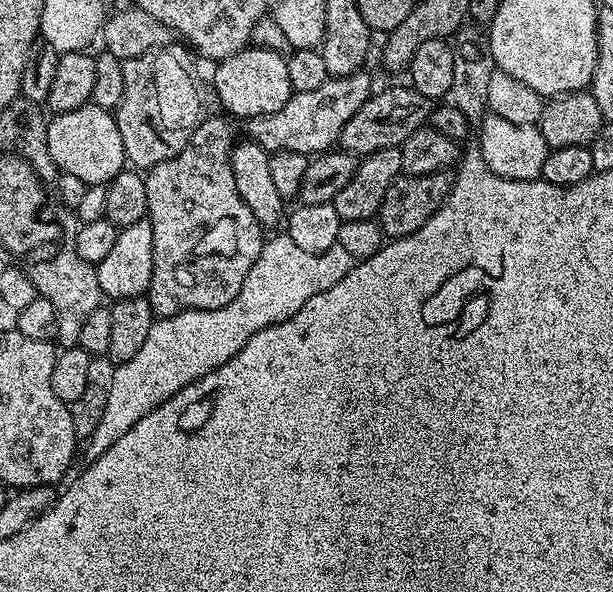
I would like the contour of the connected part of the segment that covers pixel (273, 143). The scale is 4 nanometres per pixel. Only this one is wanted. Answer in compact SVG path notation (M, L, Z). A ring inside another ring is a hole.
M367 71L355 72L353 76L330 78L318 86L318 90L293 92L291 98L282 106L282 110L274 110L274 114L251 117L251 139L263 146L269 154L274 152L297 152L311 157L329 151L339 141L342 130L354 114L373 95L372 80Z

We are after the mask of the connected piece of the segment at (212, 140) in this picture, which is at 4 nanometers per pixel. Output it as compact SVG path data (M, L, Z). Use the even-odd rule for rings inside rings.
M220 116L201 119L190 142L178 155L166 162L158 162L147 169L144 176L148 203L146 218L154 234L154 270L146 299L153 313L160 318L176 316L192 308L218 310L234 302L234 298L238 298L238 290L242 290L242 282L246 282L246 274L250 274L250 266L254 266L264 248L265 233L254 214L245 208L242 194L238 194L238 186L234 186L233 121Z

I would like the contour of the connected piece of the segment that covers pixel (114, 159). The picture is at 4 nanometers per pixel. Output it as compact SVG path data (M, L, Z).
M91 102L78 110L61 112L47 121L50 158L60 172L74 174L89 186L107 185L119 172L125 171L126 157L122 146L122 134L116 125L115 115L109 109Z

